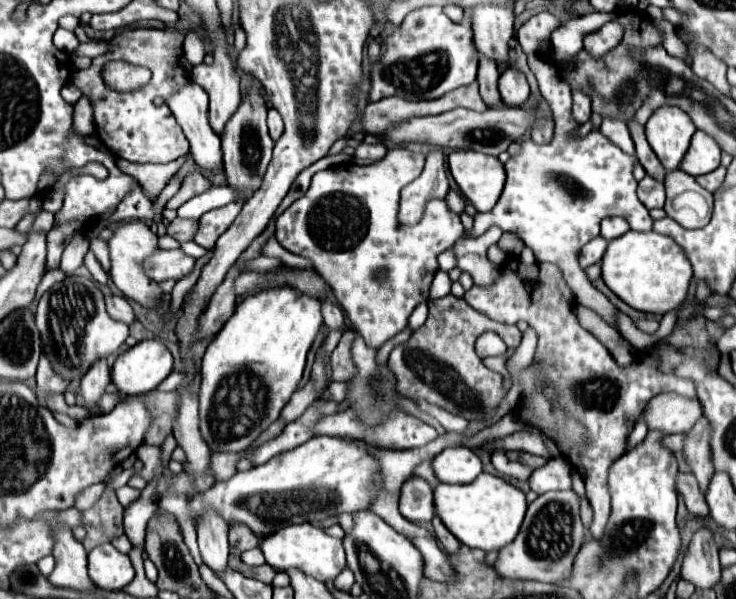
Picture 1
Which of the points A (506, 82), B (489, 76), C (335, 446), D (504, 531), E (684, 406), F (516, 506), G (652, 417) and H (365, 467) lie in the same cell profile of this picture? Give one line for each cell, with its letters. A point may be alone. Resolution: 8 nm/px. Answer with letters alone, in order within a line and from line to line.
A
B
C H
D F
E G

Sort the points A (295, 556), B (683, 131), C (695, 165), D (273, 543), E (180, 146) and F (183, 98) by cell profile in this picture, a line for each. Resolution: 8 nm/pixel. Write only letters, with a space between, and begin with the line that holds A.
A D
B
C
E
F

